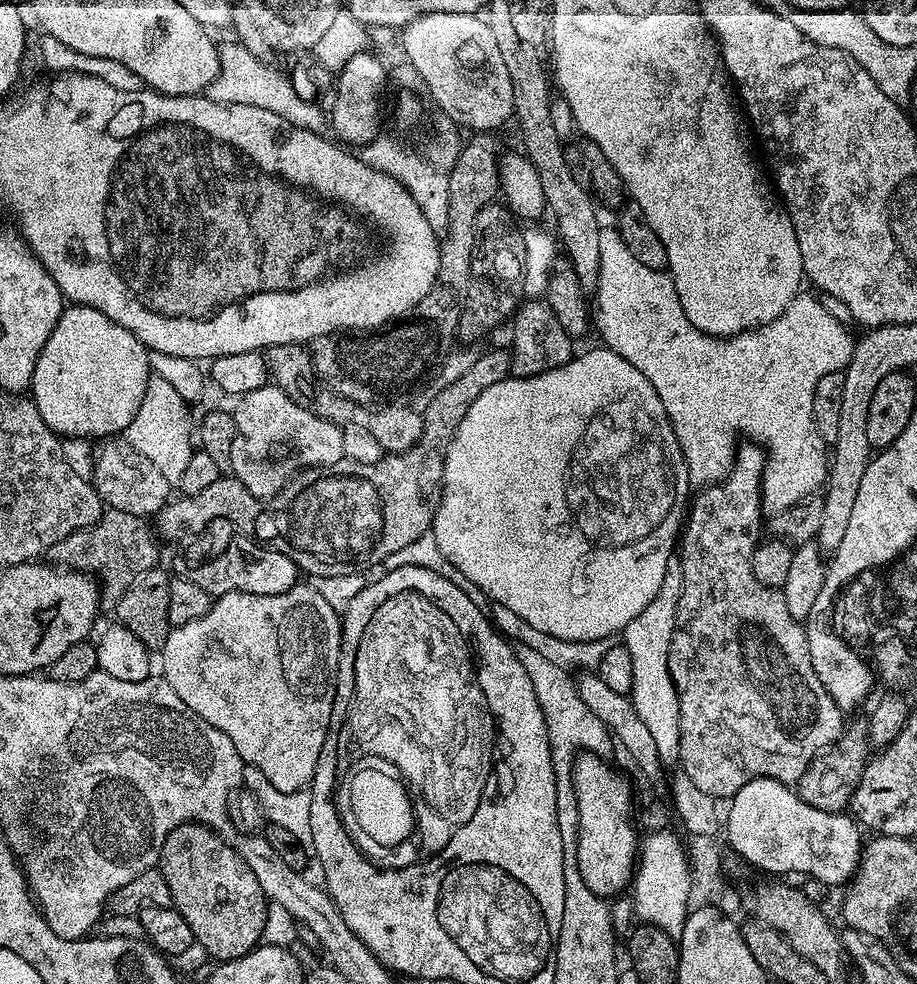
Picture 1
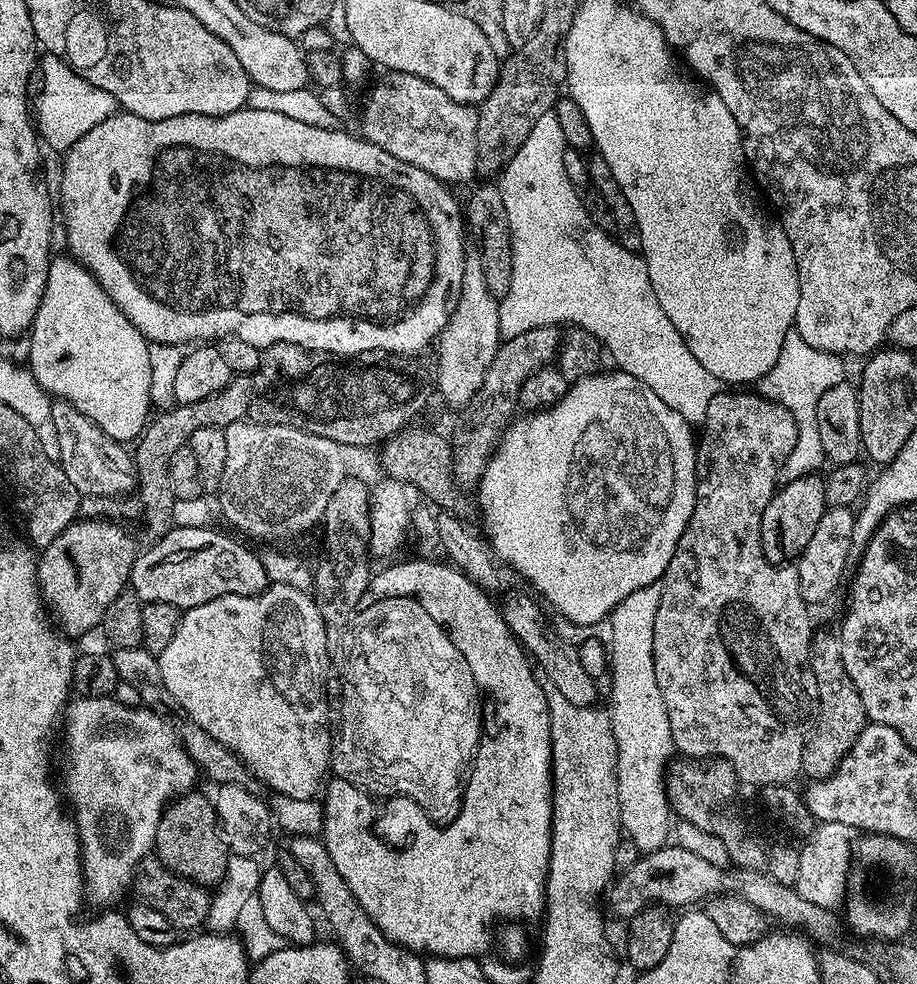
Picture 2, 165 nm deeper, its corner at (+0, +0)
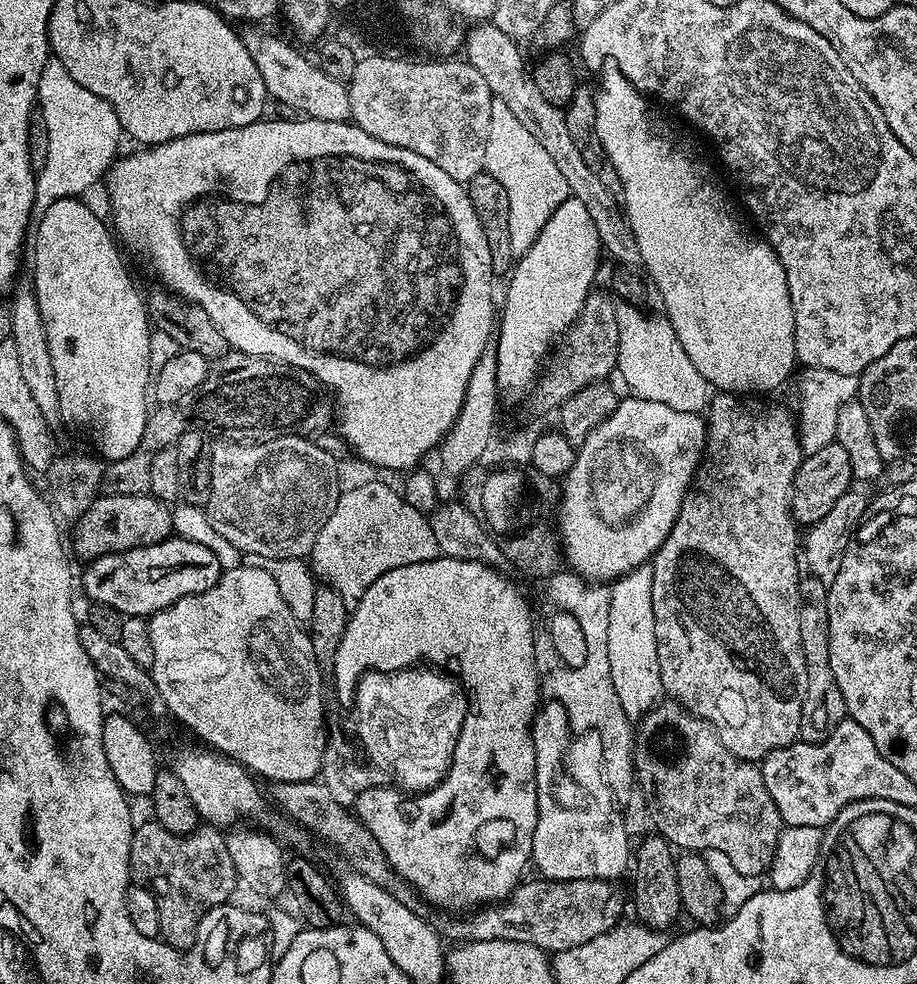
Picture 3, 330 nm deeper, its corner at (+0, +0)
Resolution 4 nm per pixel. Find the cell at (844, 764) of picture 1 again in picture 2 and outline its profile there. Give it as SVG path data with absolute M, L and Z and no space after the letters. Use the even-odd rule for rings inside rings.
M817 631L812 637L812 649L808 659L812 673L818 682L818 707L814 723L804 742L800 772L808 775L809 781L826 780L842 762L842 758L854 746L858 734L862 734L866 723L862 698L846 674L846 666L840 653L840 638L835 631Z

